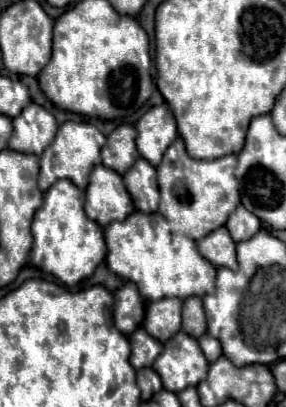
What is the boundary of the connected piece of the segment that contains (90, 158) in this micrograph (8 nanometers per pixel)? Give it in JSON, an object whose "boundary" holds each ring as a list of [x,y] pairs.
{"boundary":[[[65,122],[63,126],[59,126],[53,144],[47,146],[47,150],[39,158],[41,160],[39,188],[45,192],[51,184],[55,184],[55,180],[65,178],[65,180],[71,180],[81,190],[85,190],[91,170],[97,164],[101,164],[103,144],[105,144],[105,136],[97,130],[97,126],[93,126],[89,122]]]}

